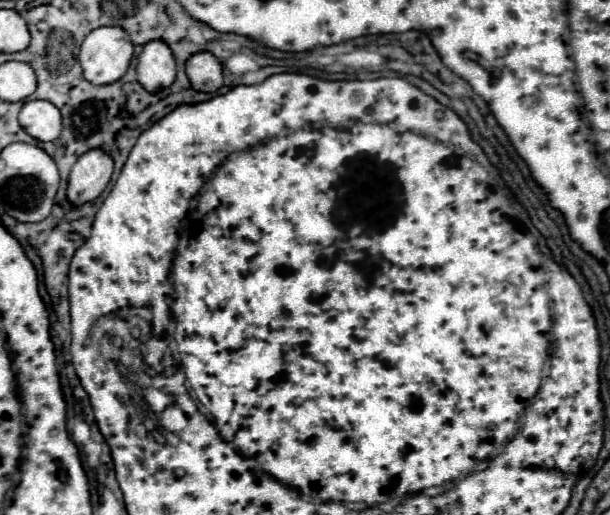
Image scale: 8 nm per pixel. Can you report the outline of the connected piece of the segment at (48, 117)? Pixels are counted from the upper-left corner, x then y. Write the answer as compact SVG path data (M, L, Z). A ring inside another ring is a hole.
M30 100L20 110L20 126L36 140L50 142L56 140L62 132L62 114L60 110L46 100Z

